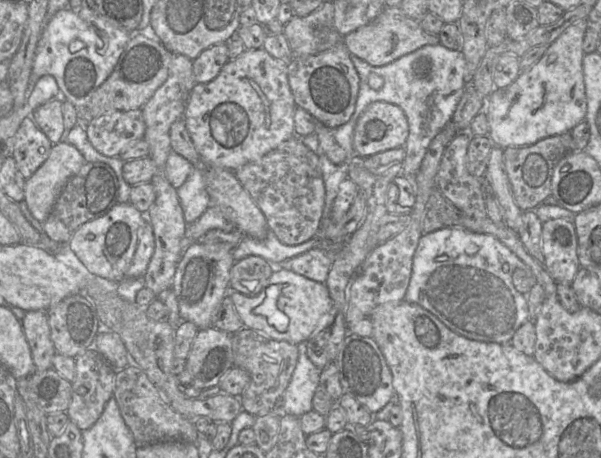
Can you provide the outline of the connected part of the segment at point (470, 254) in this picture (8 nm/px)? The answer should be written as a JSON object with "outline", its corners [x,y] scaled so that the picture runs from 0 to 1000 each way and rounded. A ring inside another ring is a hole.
{"outline":[[[739,496],[702,511],[687,559],[674,655],[717,681],[754,725],[779,740],[845,751],[864,714],[880,699],[877,644],[865,640],[852,614],[854,596],[865,585],[877,581],[822,515]]]}

